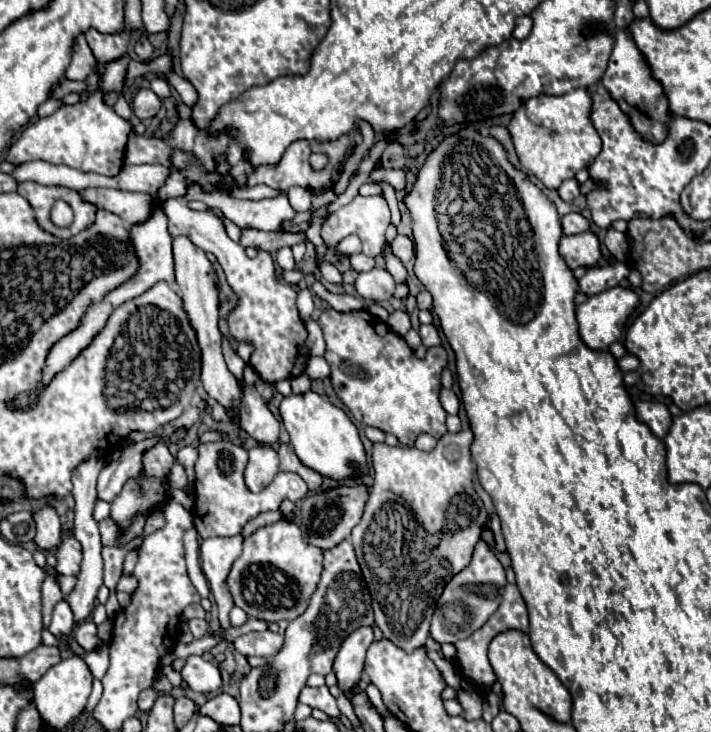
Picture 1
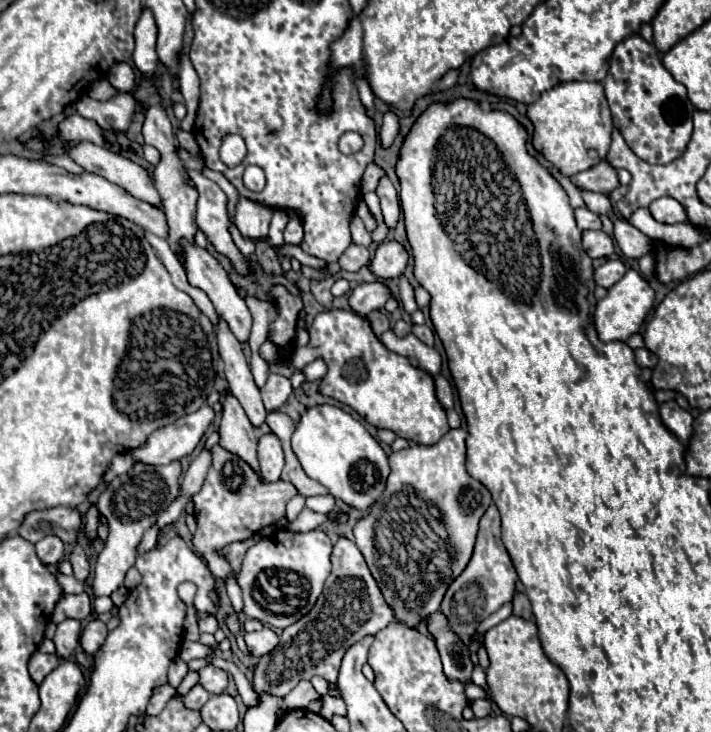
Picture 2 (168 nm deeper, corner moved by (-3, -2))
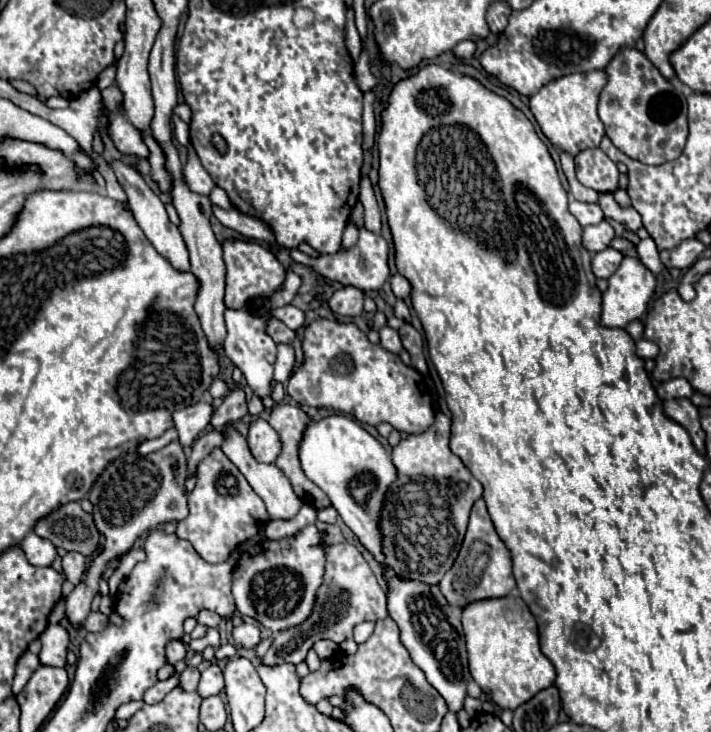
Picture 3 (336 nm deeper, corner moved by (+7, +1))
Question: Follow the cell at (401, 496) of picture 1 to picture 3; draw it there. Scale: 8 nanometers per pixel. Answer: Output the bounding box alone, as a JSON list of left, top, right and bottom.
[380,411,484,584]

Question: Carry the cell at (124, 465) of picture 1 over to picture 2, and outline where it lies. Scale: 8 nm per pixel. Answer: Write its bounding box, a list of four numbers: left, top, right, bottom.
[130,405,214,465]

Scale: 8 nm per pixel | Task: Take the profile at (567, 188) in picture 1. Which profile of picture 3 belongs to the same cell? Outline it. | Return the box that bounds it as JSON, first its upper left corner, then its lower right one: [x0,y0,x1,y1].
[574,148,618,192]

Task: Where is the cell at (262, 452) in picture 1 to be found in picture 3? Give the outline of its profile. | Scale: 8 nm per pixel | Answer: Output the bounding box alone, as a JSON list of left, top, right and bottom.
[246,418,282,464]

